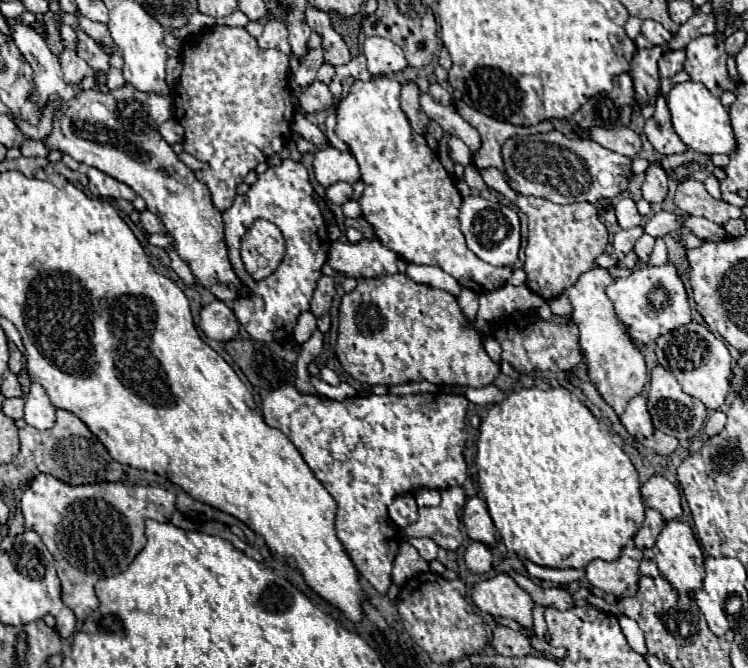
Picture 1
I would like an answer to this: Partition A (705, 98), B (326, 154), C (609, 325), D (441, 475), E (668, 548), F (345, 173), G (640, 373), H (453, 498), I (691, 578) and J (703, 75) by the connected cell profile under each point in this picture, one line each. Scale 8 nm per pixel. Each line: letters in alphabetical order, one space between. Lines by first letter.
A
B F
C G
D
E I
H
J

